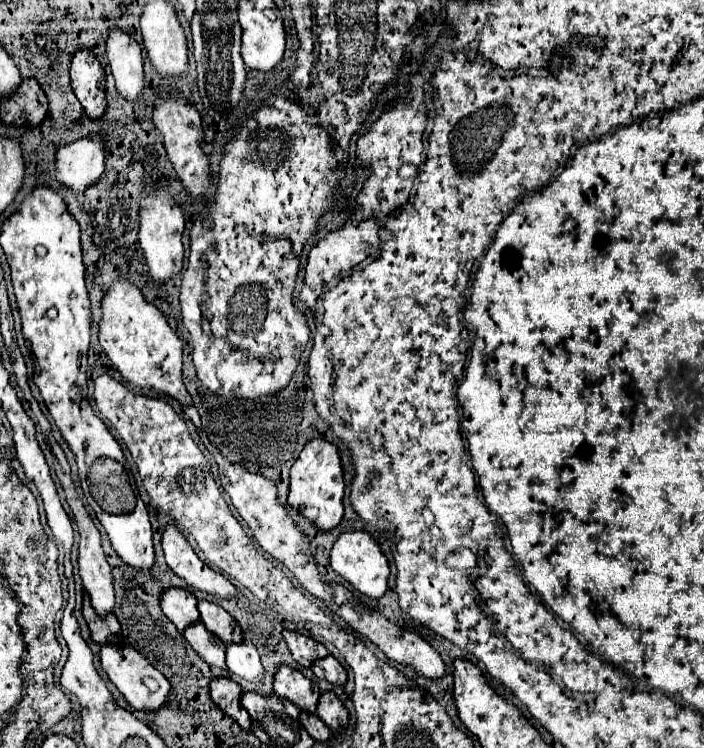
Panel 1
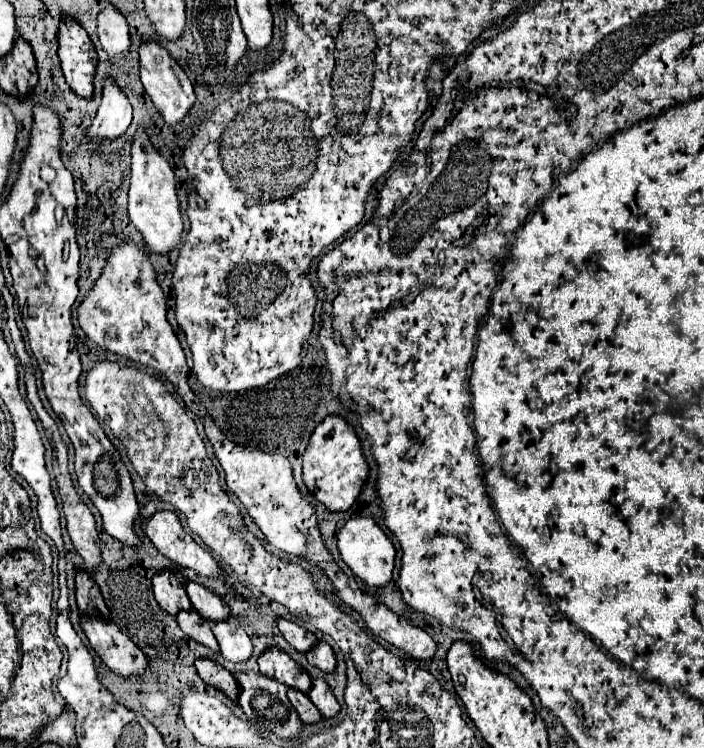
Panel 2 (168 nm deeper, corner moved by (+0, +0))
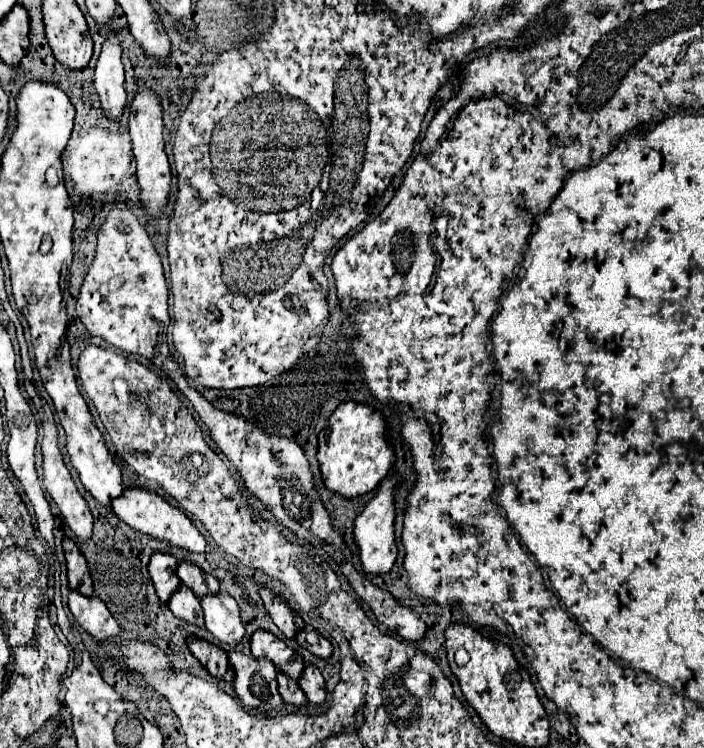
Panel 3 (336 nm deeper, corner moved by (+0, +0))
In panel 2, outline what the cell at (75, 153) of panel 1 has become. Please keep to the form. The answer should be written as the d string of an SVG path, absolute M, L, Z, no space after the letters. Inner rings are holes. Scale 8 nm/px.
M108 77L102 89L102 103L94 117L94 123L88 131L96 139L116 139L120 137L132 121L132 107L126 95L120 91L116 81Z

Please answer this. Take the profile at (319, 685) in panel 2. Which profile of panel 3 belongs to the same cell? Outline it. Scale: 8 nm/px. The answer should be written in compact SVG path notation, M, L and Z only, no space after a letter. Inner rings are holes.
M306 667L298 685L306 693L308 701L314 705L322 705L326 701L326 689L324 689L324 677L316 667Z

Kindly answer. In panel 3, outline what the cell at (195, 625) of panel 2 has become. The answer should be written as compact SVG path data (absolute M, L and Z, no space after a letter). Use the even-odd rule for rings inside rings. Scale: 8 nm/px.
M180 585L180 589L168 601L168 607L176 617L204 629L204 615L202 615L202 609L200 609L200 599L196 595L192 595L188 587Z

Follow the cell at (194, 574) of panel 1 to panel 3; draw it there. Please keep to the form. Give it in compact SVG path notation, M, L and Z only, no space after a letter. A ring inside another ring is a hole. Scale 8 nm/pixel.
M126 489L122 497L112 499L112 511L128 523L132 529L150 535L152 539L166 541L168 545L192 551L192 553L206 553L206 539L200 535L200 531L194 527L194 523L174 505L164 501L160 495L144 491L144 489Z

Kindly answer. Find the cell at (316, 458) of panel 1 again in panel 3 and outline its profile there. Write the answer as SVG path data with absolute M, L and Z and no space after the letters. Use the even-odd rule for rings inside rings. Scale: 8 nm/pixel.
M342 403L328 419L326 429L318 437L318 463L324 475L324 485L328 491L354 499L358 495L370 493L388 475L394 465L394 453L386 441L386 423L380 413L374 413L368 405Z

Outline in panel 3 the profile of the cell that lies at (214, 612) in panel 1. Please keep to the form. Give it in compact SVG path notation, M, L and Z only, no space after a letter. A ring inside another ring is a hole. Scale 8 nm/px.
M180 563L178 569L176 569L176 575L180 577L180 581L188 589L192 589L192 593L196 597L218 593L218 581L212 575L208 575L202 569L198 569L196 565L192 565L192 563Z

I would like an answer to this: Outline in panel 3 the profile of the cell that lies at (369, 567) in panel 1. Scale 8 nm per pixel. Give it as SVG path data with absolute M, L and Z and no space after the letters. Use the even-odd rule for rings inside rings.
M386 477L380 483L380 489L376 493L376 497L366 505L366 509L356 517L354 521L354 543L358 545L360 551L360 563L362 569L370 575L384 575L394 567L398 549L396 549L396 541L394 541L394 485L396 479Z

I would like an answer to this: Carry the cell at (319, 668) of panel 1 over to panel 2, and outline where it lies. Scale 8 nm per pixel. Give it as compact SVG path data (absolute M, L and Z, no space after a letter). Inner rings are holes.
M318 641L308 653L306 653L308 663L312 663L314 667L322 669L322 671L334 671L336 667L336 659L334 659L334 651L328 643Z

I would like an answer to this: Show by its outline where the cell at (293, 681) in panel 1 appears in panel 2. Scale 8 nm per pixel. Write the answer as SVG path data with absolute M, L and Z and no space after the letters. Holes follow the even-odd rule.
M266 649L264 655L258 657L258 667L262 675L274 677L282 681L286 687L298 689L302 693L310 691L310 675L306 673L304 667L300 667L288 653L282 649Z

